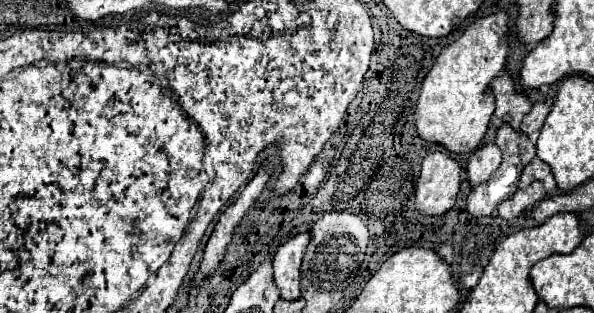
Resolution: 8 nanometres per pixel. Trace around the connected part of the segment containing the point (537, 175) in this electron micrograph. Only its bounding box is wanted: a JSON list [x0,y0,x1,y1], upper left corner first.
[518,157,550,189]

